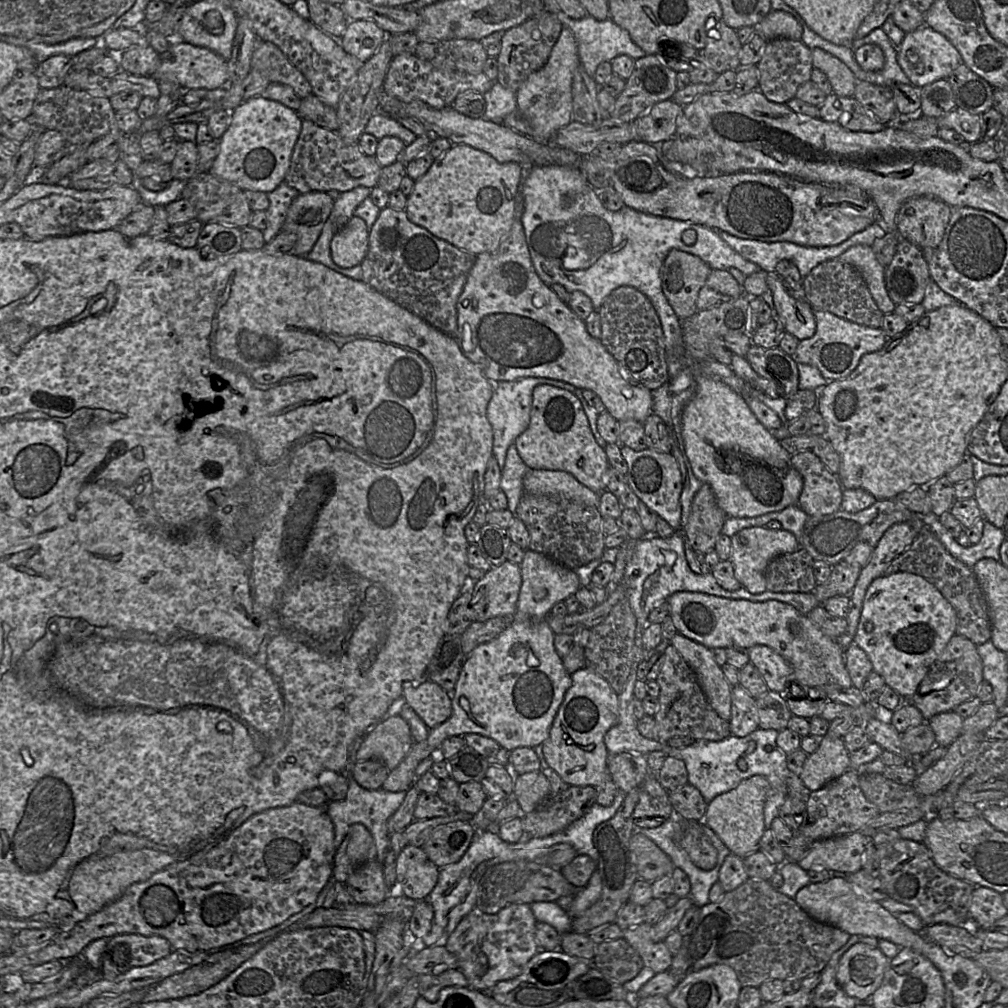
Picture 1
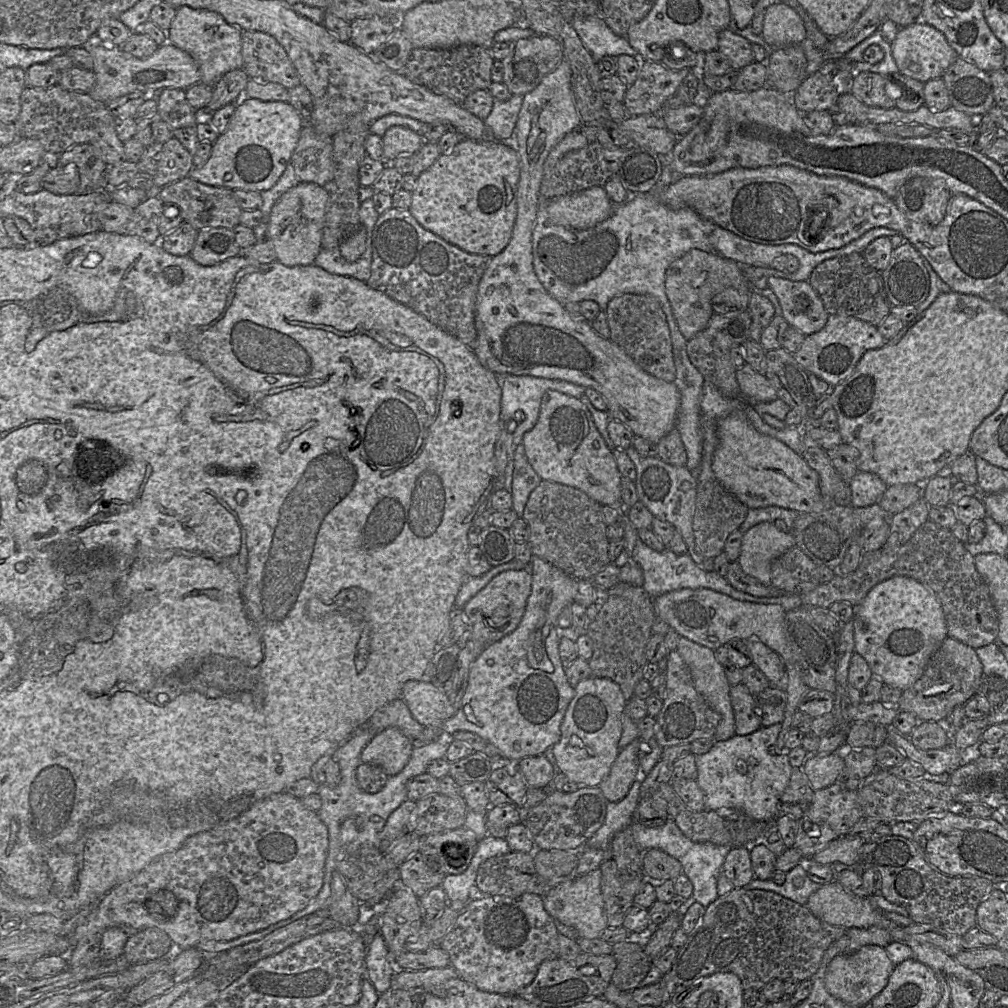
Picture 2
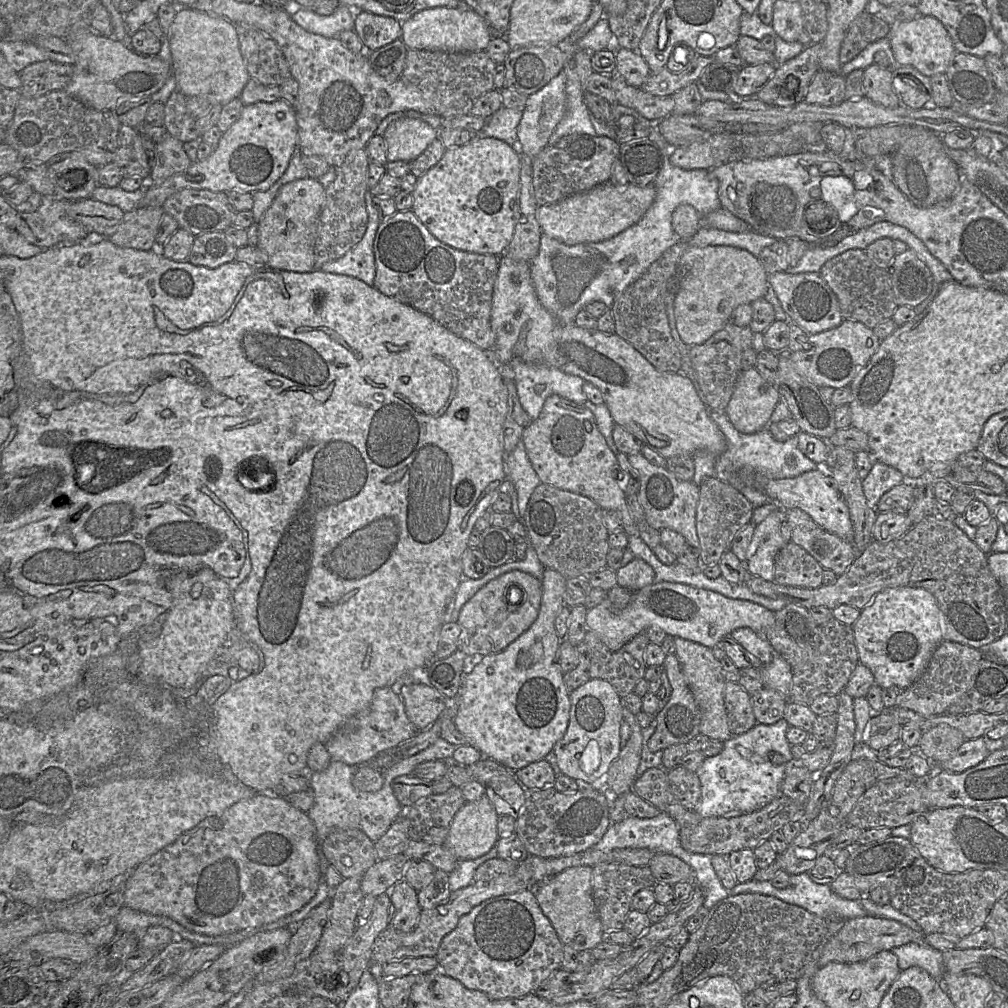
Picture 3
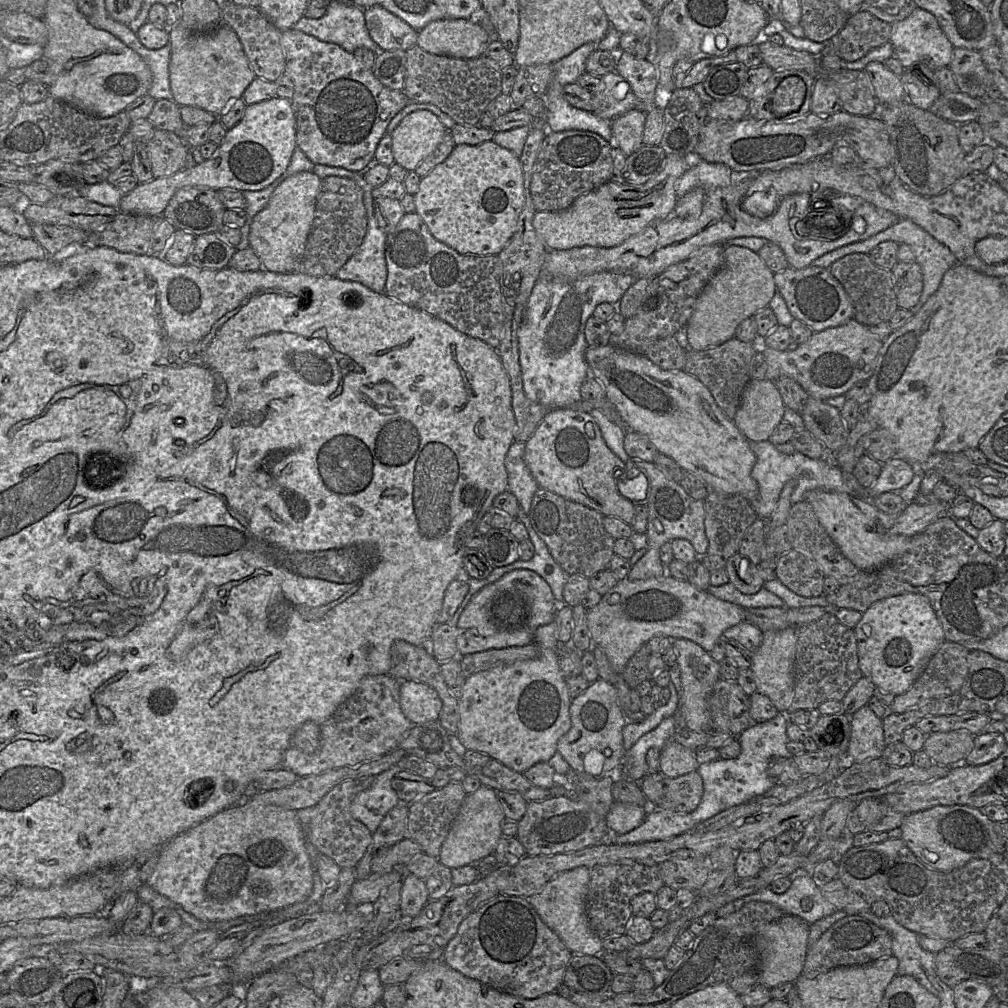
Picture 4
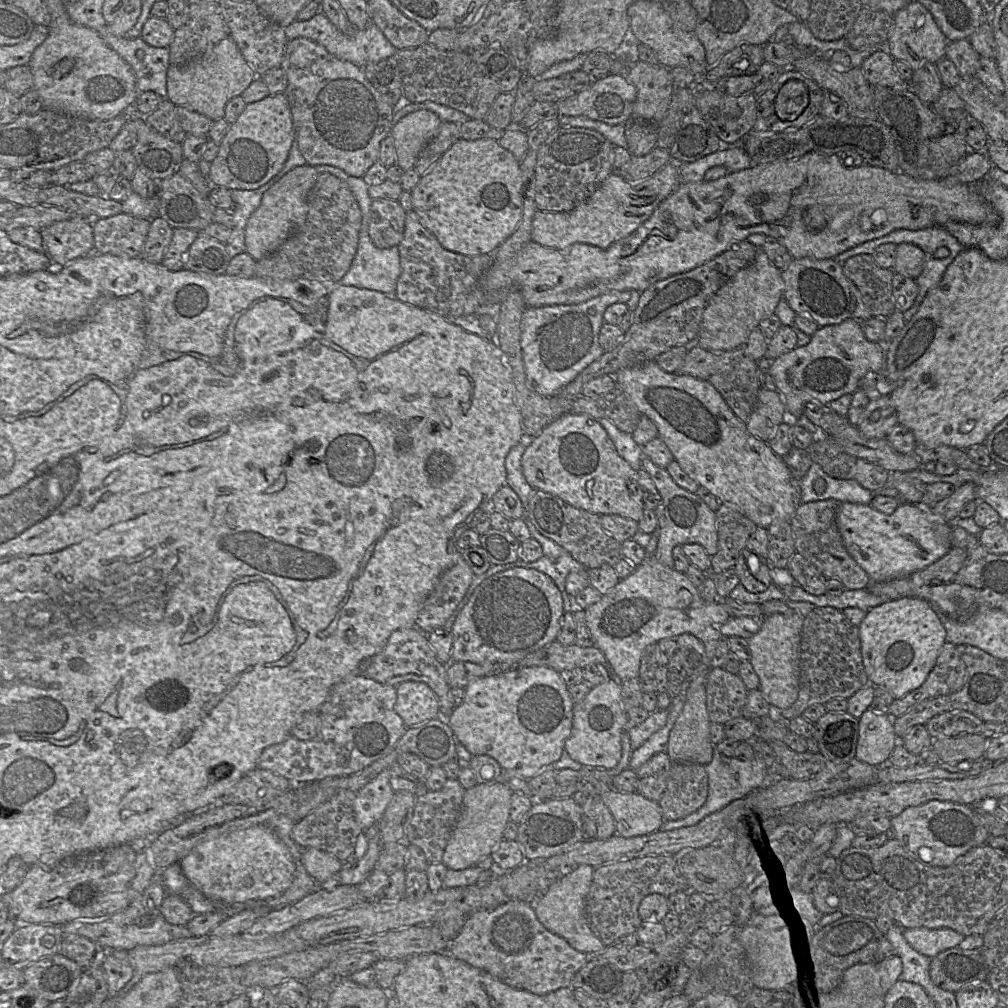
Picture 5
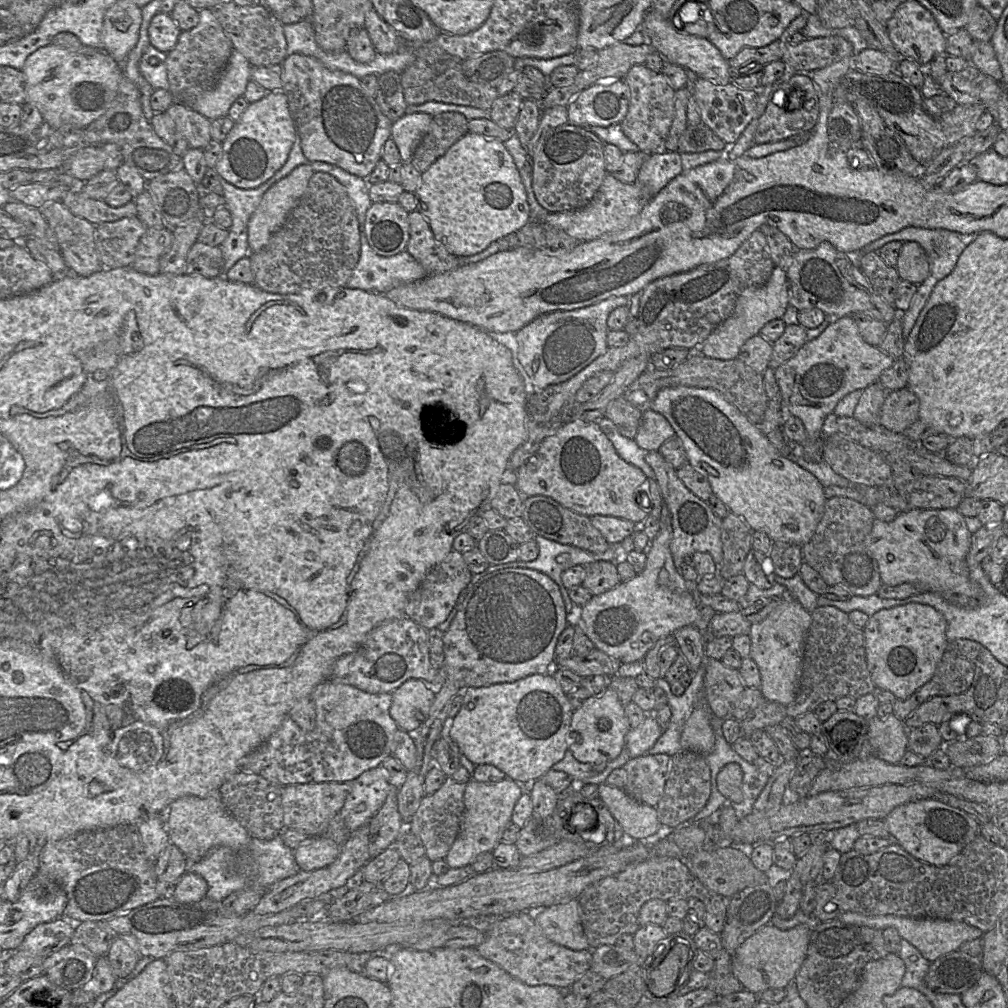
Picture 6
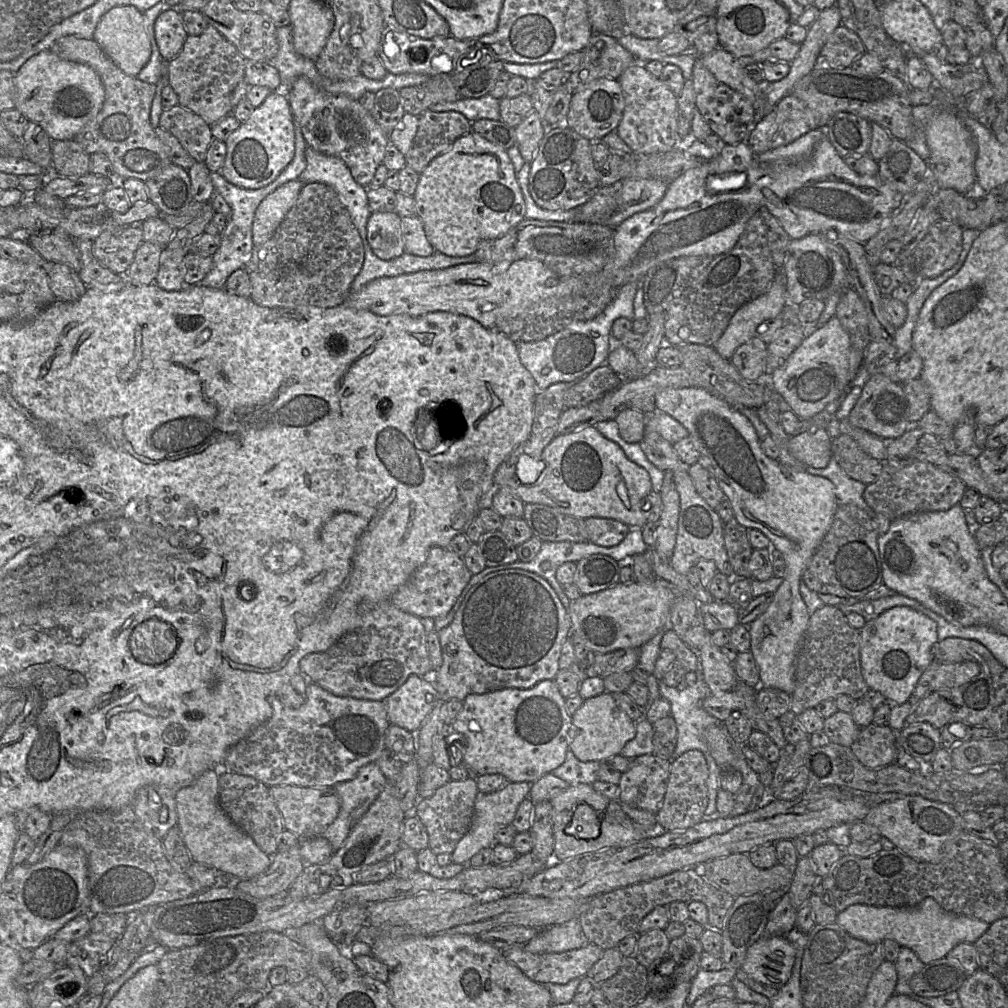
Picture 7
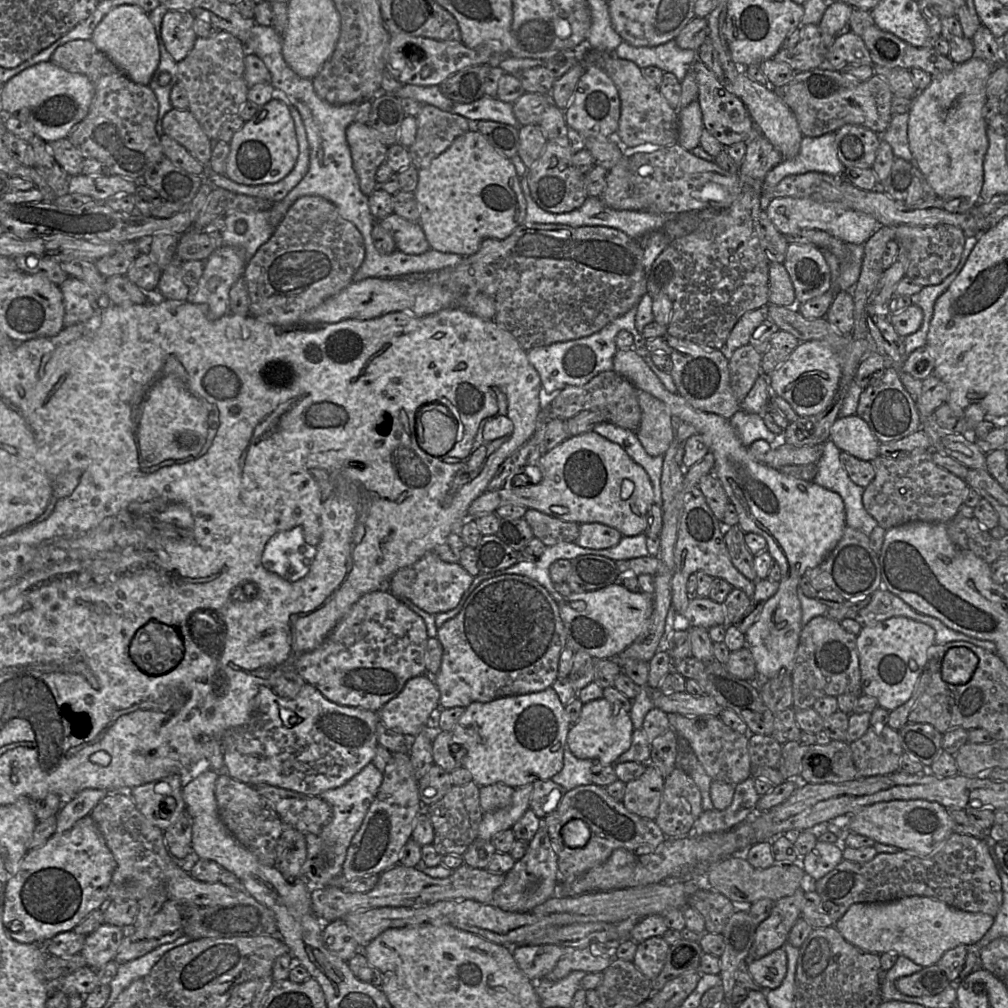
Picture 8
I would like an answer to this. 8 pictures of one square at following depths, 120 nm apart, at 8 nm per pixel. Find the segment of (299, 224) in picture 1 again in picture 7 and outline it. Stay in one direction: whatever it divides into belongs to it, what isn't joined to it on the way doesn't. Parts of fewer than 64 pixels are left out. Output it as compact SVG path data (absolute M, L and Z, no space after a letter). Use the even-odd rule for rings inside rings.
M295 179L284 183L266 196L255 211L252 225L254 246L269 240L294 206L305 183Z

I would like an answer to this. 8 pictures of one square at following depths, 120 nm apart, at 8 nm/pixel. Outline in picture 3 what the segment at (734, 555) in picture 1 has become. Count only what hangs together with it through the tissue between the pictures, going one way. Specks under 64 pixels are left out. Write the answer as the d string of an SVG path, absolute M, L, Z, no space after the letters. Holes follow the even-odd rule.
M779 508L772 512L755 527L752 542L747 551L745 568L763 580L774 581L775 559L778 553L787 545L780 528L786 522L786 511Z

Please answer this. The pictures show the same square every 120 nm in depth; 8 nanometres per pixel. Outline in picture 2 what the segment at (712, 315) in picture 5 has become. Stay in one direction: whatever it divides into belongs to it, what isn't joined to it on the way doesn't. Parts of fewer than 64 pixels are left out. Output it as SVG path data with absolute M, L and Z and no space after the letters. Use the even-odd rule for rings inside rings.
M691 249L668 266L665 275L665 293L679 331L686 340L690 340L707 326L714 314L712 299L715 295L729 287L741 292L754 291L744 277L741 266L747 265L739 265L719 254L699 249Z

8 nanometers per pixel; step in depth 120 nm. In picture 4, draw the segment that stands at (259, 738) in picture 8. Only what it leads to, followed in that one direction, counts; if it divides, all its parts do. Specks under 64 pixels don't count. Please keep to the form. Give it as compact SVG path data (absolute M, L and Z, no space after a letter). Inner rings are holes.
M389 674L367 675L336 711L319 725L321 734L318 751L307 754L290 746L284 753L282 767L301 778L331 769L356 766L396 749L412 725L401 710L400 681Z

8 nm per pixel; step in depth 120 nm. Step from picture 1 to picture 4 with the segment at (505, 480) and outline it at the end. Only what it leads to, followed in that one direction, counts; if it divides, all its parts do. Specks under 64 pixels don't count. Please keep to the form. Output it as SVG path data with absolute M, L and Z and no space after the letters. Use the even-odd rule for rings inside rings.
M514 441L507 452L505 467L508 474L507 490L516 496L520 508L528 515L539 485L525 463L525 447L525 442Z

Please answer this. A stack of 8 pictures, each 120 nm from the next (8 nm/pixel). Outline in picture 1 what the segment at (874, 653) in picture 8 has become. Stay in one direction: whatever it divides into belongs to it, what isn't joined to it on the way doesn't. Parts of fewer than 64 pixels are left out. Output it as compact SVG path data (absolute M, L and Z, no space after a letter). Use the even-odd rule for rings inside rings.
M908 572L880 576L866 590L853 643L868 656L873 671L907 702L930 666L957 634L957 615L934 585Z

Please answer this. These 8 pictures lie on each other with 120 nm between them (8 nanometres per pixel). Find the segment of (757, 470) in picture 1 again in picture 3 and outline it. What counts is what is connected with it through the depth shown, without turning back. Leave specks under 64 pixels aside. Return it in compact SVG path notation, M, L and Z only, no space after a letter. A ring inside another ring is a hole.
M818 465L817 470L805 472L795 478L761 480L763 491L780 508L799 508L809 514L814 522L824 530L852 543L854 532L849 508L837 487L836 481L829 475L829 472L823 471L823 466Z

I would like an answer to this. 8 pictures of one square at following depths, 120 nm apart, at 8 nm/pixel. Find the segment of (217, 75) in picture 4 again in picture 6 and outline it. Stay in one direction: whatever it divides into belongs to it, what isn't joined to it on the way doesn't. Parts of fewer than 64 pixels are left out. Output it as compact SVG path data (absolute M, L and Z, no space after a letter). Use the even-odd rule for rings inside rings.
M233 49L226 66L216 82L206 89L200 96L193 99L192 103L184 105L210 120L228 116L228 111L231 105L237 98L244 95L247 84L252 80L251 71L252 66L248 60L237 50Z

